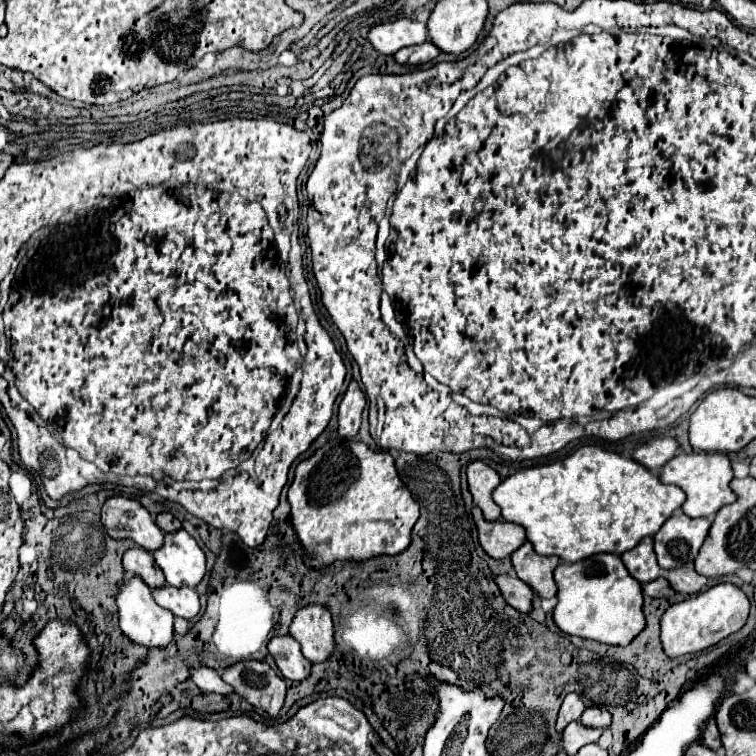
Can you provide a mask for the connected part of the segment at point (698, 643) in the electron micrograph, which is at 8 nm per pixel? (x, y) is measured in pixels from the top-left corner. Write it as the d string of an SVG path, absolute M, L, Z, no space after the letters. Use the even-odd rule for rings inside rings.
M732 583L714 585L686 601L674 603L664 611L660 619L660 641L662 641L664 653L668 657L700 653L716 645L720 639L728 637L730 633L736 633L738 629L742 629L742 625L748 619L748 611L750 611L748 597L742 593L740 587Z

